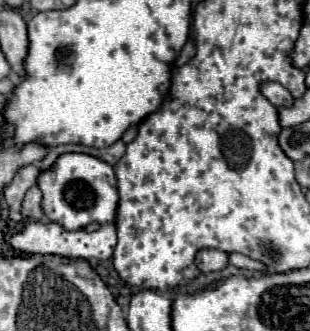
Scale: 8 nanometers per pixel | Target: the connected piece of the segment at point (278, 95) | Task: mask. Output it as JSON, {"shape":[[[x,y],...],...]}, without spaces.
{"shape":[[[260,82],[260,92],[278,108],[280,104],[292,104],[292,94],[278,82]]]}

